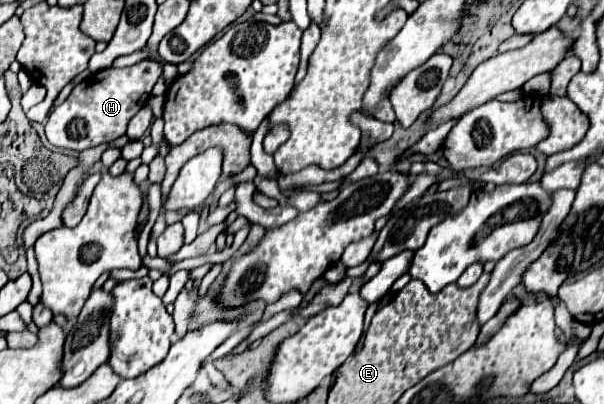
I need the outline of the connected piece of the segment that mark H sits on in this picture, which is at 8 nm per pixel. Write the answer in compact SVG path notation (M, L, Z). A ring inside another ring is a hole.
M143 60L129 68L107 68L103 72L91 74L87 80L73 88L63 104L53 108L45 124L47 140L57 148L75 152L113 142L125 134L129 120L147 104L159 76L161 66L153 60Z

